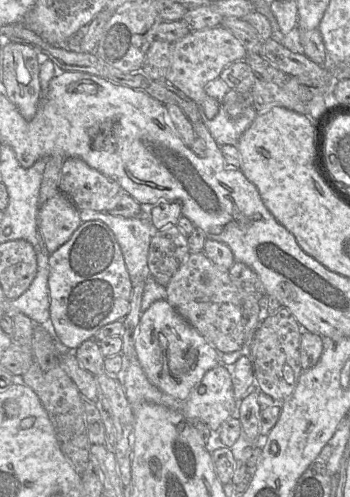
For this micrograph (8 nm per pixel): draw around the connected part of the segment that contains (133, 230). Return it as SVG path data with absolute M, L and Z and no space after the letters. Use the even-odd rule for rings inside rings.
M80 210L82 222L99 220L113 232L121 249L133 287L149 276L147 259L151 239L155 233L147 216L124 218L93 210Z

